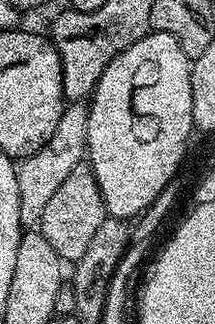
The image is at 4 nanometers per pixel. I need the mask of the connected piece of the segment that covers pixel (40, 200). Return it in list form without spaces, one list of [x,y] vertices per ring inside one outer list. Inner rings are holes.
[[[85,102],[68,103],[64,112],[59,116],[59,124],[55,124],[55,132],[51,132],[51,140],[47,140],[47,144],[43,144],[43,148],[39,148],[39,152],[35,152],[17,166],[19,216],[22,227],[33,228],[40,223],[43,208],[47,208],[51,196],[55,196],[59,184],[63,184],[63,180],[67,180],[71,168],[82,165],[86,161],[88,115],[89,108]]]

